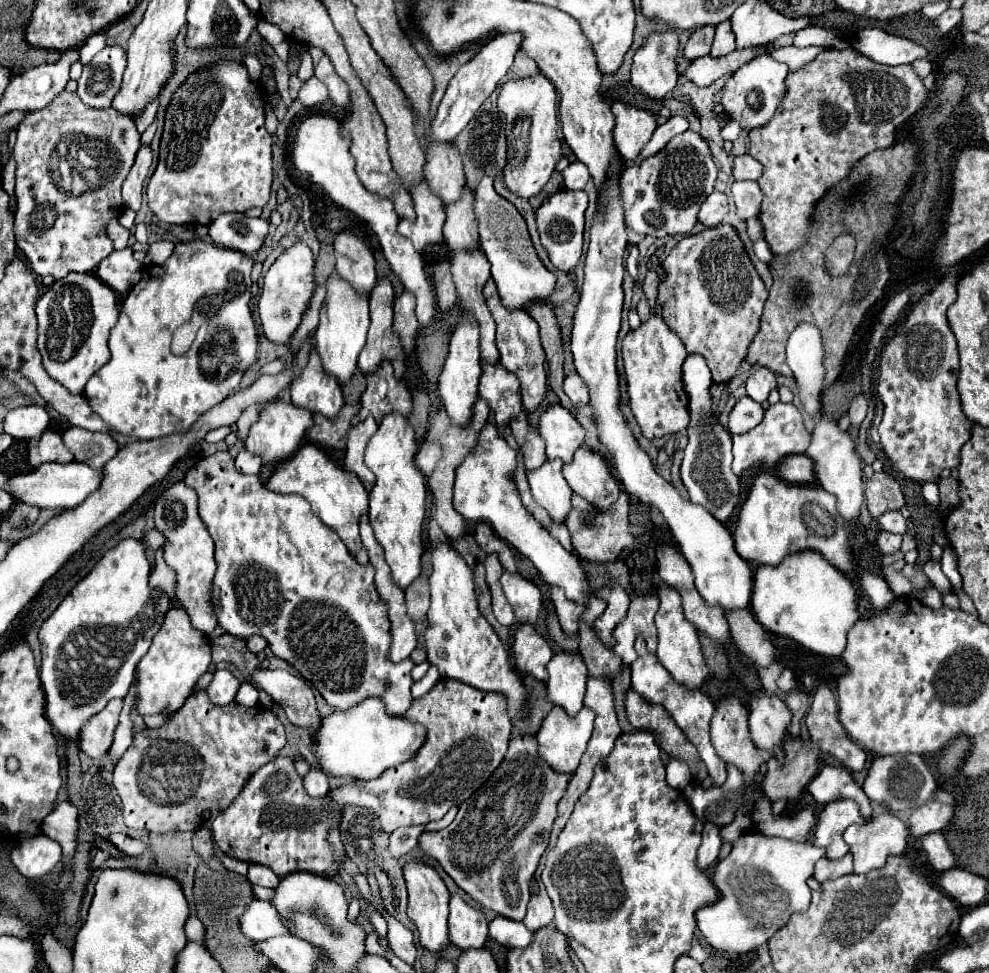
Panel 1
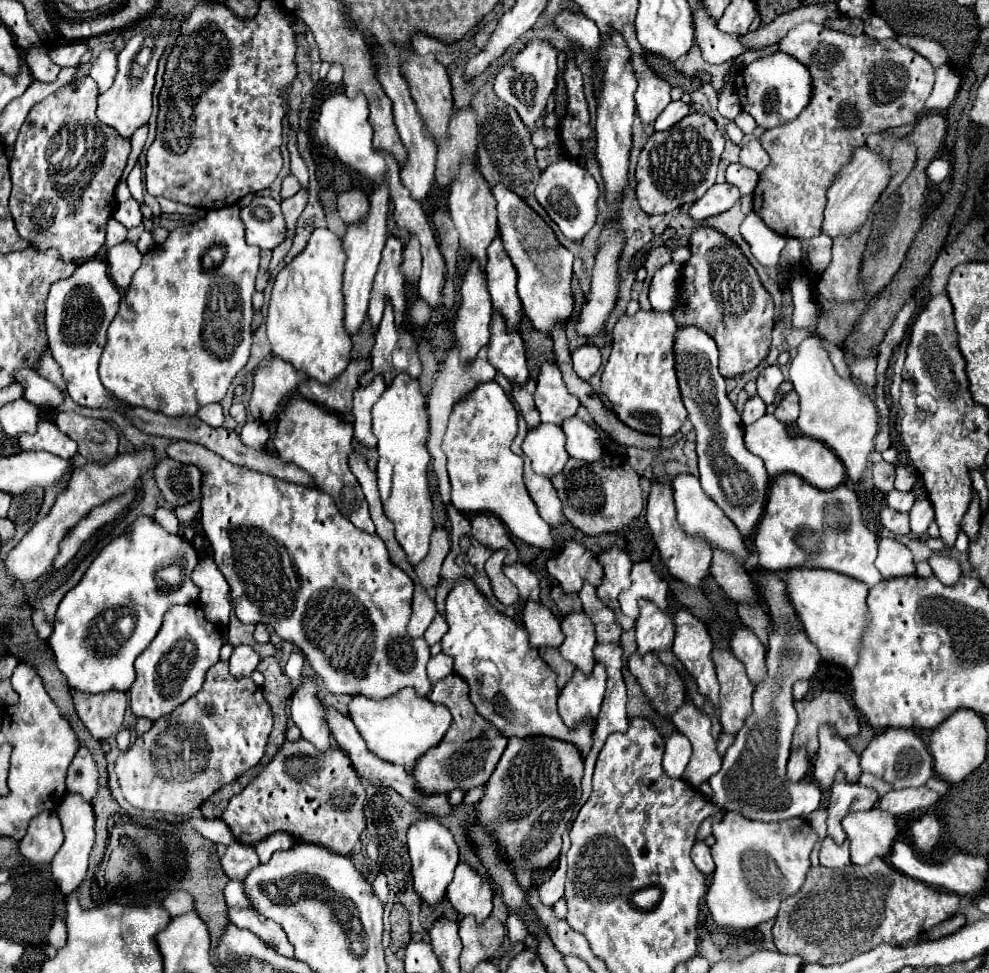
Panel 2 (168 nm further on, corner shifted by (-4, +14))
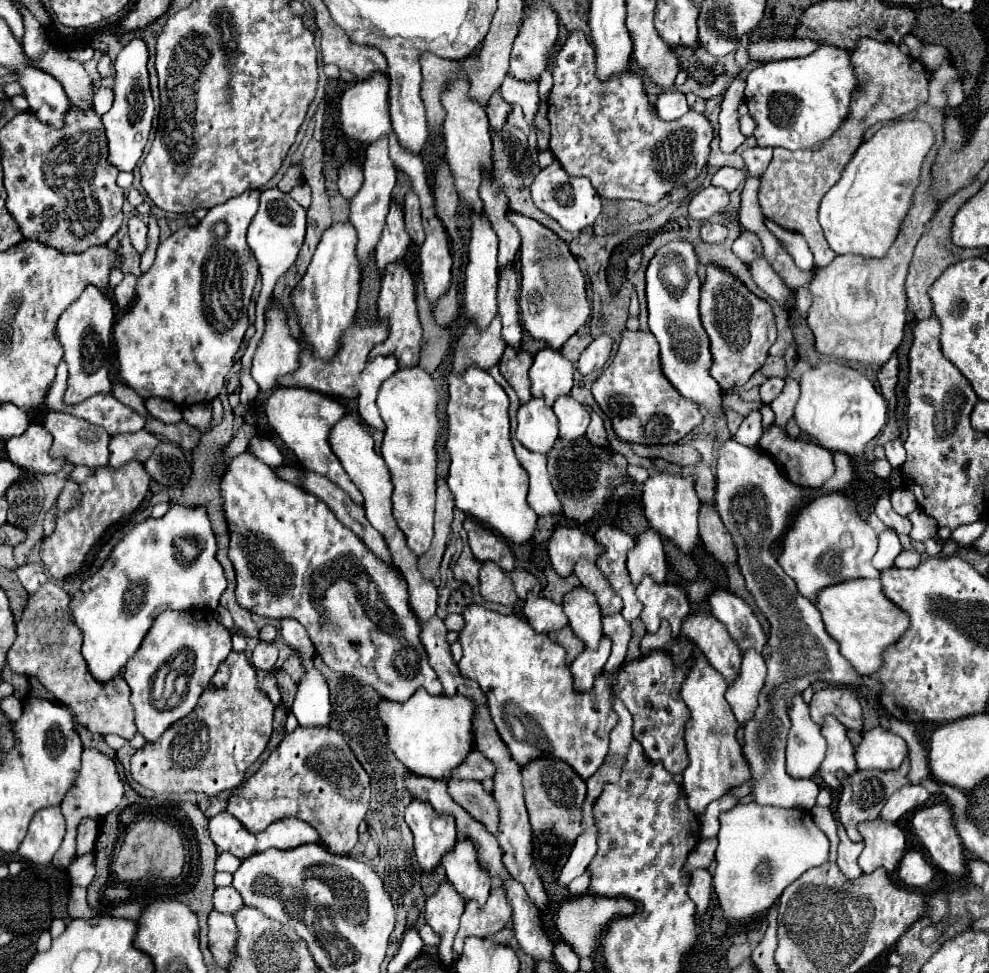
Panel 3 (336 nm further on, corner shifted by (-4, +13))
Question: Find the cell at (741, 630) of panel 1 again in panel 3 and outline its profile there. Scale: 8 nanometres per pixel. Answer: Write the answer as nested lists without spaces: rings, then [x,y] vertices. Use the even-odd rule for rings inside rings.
[[[700,504],[698,526],[700,526],[700,538],[706,546],[706,550],[712,552],[712,556],[722,566],[736,564],[736,558],[738,558],[736,546],[732,542],[732,536],[726,530],[726,526],[722,524],[718,510],[712,504]]]

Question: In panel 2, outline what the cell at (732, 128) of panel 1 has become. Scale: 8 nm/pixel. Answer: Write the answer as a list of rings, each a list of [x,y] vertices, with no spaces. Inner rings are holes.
[[[744,111],[734,119],[734,123],[736,123],[746,135],[750,135],[750,133],[756,129],[756,121],[752,121],[752,117],[750,117],[748,113],[744,113]]]

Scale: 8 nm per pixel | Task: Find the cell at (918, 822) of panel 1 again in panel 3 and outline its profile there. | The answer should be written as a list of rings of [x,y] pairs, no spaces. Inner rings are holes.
[[[920,784],[902,786],[900,790],[896,790],[896,792],[888,798],[888,802],[886,802],[884,810],[882,810],[882,818],[888,820],[888,822],[896,822],[896,820],[900,820],[906,812],[912,812],[912,810],[916,810],[918,806],[922,806],[922,804],[928,800],[928,796],[930,796],[928,790],[926,790],[924,786],[920,786]]]

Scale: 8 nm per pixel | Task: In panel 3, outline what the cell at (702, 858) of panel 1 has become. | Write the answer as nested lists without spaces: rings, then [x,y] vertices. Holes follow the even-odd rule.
[[[696,870],[696,874],[692,874],[690,884],[688,884],[688,896],[694,900],[696,904],[696,918],[704,916],[708,906],[710,906],[710,896],[712,894],[712,876],[708,870]]]

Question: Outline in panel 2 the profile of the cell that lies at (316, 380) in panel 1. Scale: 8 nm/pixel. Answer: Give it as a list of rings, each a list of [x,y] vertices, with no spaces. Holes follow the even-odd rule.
[[[314,229],[304,251],[276,275],[268,301],[266,331],[272,353],[324,385],[340,377],[350,363],[352,341],[344,333],[342,271],[342,241],[328,229]]]

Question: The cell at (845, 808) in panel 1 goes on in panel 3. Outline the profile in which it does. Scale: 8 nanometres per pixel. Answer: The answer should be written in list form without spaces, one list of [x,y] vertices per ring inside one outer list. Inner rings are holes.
[[[906,758],[902,762],[902,766],[896,768],[896,770],[856,770],[850,776],[844,774],[844,772],[838,772],[838,778],[842,782],[842,794],[840,794],[840,802],[838,802],[838,820],[846,826],[848,836],[854,842],[862,842],[862,836],[858,832],[858,824],[866,822],[866,820],[880,818],[880,812],[882,812],[884,804],[888,802],[888,798],[900,786],[910,784],[908,770],[910,770],[910,758]]]

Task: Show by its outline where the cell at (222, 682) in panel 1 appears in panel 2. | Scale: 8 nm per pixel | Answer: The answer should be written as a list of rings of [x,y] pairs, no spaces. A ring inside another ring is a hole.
[[[238,645],[232,651],[232,657],[228,661],[228,671],[232,677],[250,677],[250,673],[256,669],[260,661],[260,655],[250,645]]]

